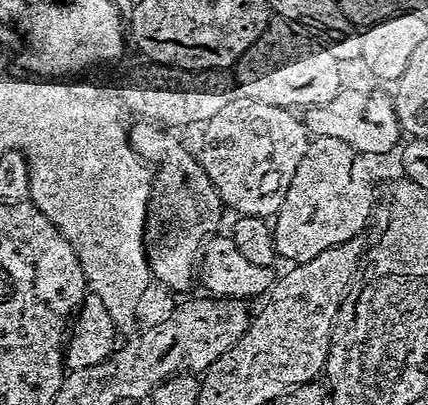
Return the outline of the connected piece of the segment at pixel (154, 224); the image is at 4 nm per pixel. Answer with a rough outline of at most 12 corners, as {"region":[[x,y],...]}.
{"region":[[129,127],[152,167],[151,275],[179,292],[224,203],[177,133]]}

